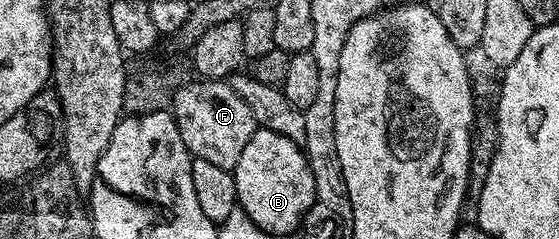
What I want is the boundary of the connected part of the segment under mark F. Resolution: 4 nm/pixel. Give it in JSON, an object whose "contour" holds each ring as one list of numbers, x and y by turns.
{"contour":[[201,79,196,82,189,83,186,87,185,84,178,86,173,98,171,114,174,121,177,122,179,137,183,137,183,145,187,145,193,159,211,161,211,165,219,165,219,169,232,171,233,166,239,161,239,156,243,154,247,141,251,141,254,131,258,130,255,117,251,113,251,109,247,109,247,101,243,101,243,97,239,97,239,93,235,93,232,82,220,79]]}

